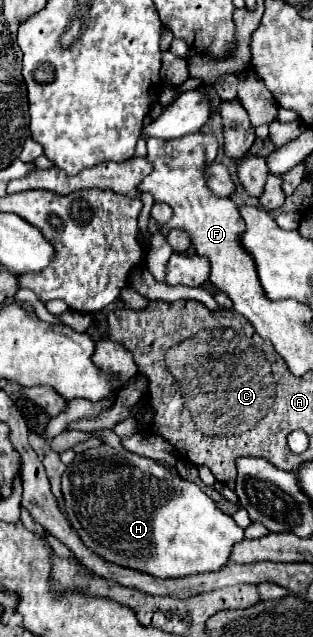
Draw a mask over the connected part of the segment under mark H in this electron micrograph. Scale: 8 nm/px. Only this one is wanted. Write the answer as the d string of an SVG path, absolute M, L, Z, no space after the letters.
M100 444L98 448L90 448L74 456L64 472L62 494L66 500L68 520L90 550L108 562L156 578L184 578L190 574L216 572L230 562L234 544L244 540L244 530L230 514L222 512L198 484L174 476L166 466L152 458L144 458L128 450L116 450L108 444Z

